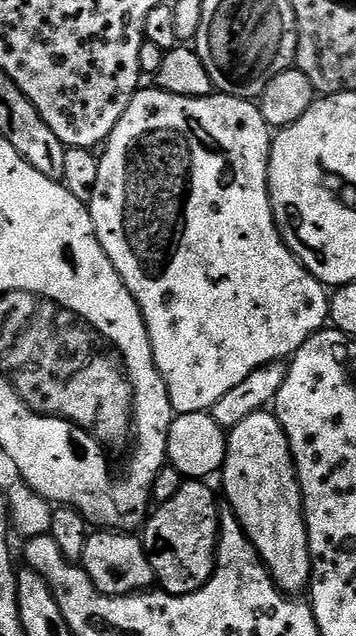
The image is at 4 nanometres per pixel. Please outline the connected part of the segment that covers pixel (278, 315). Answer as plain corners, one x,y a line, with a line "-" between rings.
141,89
136,92
136,96
130,101
130,105
126,109
126,113
122,113
122,117
118,121
118,125
114,125
114,129
109,133
106,142
103,144
102,152
99,156
100,164
98,165
98,181
94,185
94,193
90,200
90,210
92,213
92,224
96,230
96,239
100,242
100,248
106,253
106,257
112,262
114,269
120,274
120,279
126,286
128,291
134,297
136,304
140,306
140,313
144,316
144,323
148,327
148,340
152,346
152,362
156,364
157,371
160,372
161,380
164,384
165,392
168,396
168,402
171,403
173,412
185,415
186,413
194,413
195,411
207,412
214,404
219,401
226,393
230,393
230,389
234,389
234,385
242,385
242,381
246,381
246,377
250,377
250,373
254,373
259,367
264,367
268,363
287,360
296,354
296,350
305,343
310,336
315,335
329,322
330,319
330,295
326,290
325,284
319,283
312,274
308,272
299,259
292,254
290,248
284,243
283,237
280,235
279,229
276,227
276,218
272,216
272,202
268,196
268,155
272,152
273,132
270,130
267,121
262,117
259,106
253,100
239,99
233,95
221,95
213,93
206,97
198,97
191,99
185,95
175,95
169,91
159,89

